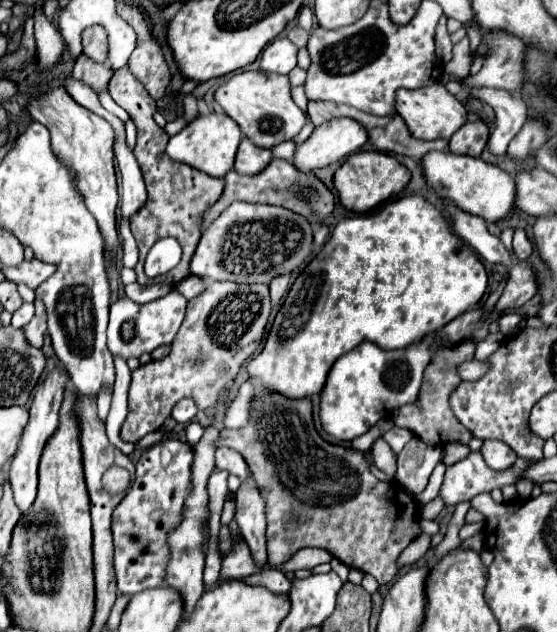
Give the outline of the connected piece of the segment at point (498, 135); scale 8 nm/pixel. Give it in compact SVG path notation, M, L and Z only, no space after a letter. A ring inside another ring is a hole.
M474 87L470 95L490 105L496 113L496 127L490 135L488 147L494 155L504 155L512 137L522 129L528 119L528 111L520 97L512 95L504 89L488 89L488 87Z

